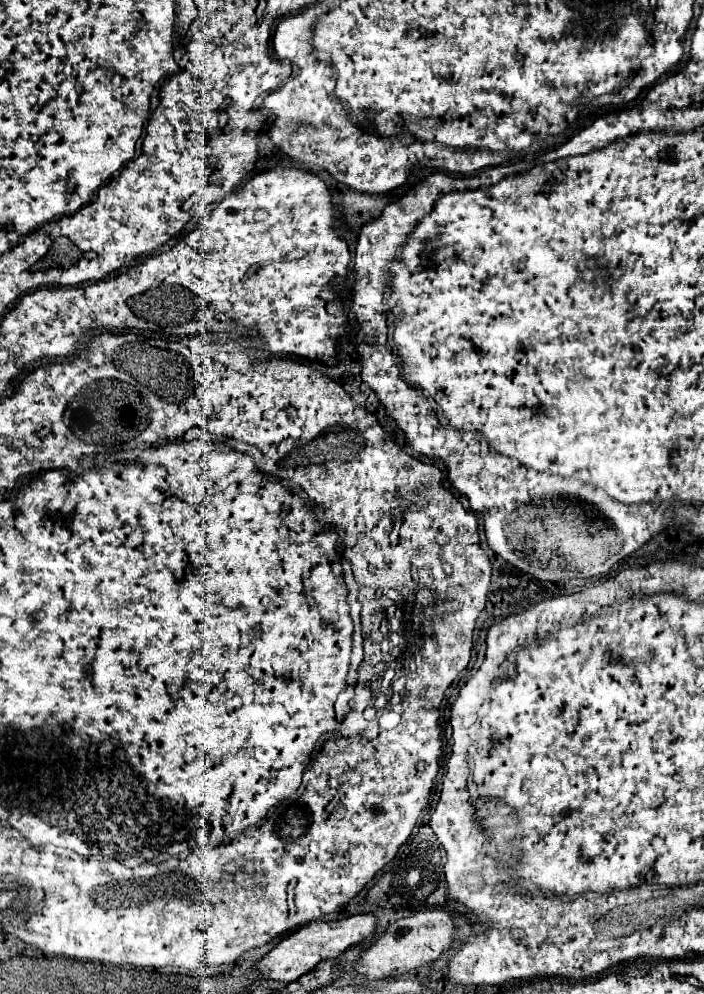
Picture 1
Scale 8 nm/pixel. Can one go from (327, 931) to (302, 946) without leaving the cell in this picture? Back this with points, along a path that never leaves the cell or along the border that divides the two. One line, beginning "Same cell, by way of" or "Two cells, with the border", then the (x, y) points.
Same cell, by way of (314, 938)

